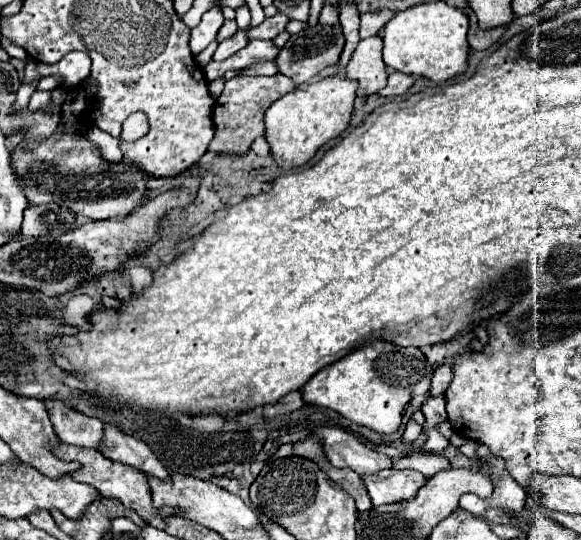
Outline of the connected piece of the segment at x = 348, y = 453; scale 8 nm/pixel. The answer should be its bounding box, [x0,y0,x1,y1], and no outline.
[315,427,393,475]

